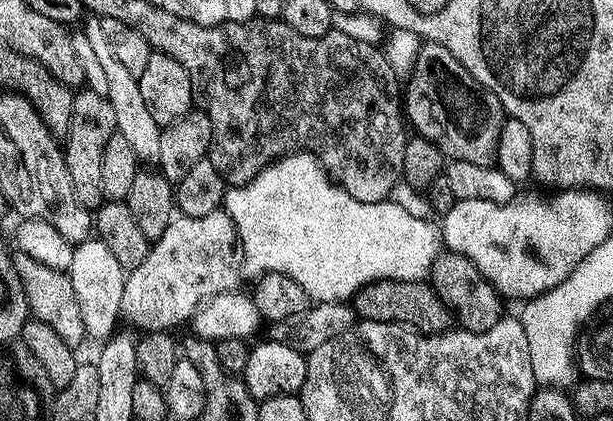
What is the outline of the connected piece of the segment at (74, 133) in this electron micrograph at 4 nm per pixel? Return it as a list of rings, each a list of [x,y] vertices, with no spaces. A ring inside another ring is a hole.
[[[88,89],[78,90],[71,105],[71,125],[63,136],[63,150],[67,173],[71,173],[71,185],[75,185],[75,197],[90,209],[106,202],[102,176],[103,149],[107,149],[107,141],[116,134],[117,122],[109,98]]]

